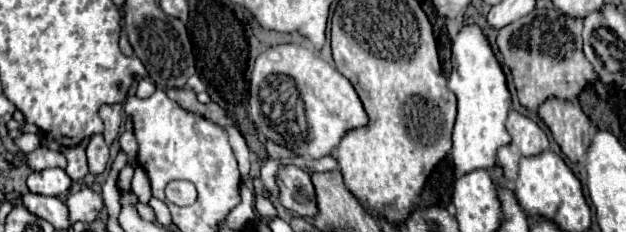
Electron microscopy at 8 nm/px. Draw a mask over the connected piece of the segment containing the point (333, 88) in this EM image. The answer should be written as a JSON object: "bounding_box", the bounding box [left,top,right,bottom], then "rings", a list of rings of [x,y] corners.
{"bounding_box":[248,44,368,158],"rings":[[[298,44],[270,46],[256,58],[248,104],[250,118],[262,138],[288,146],[298,156],[322,158],[332,154],[348,130],[368,124],[352,82],[324,62],[318,52]]]}

